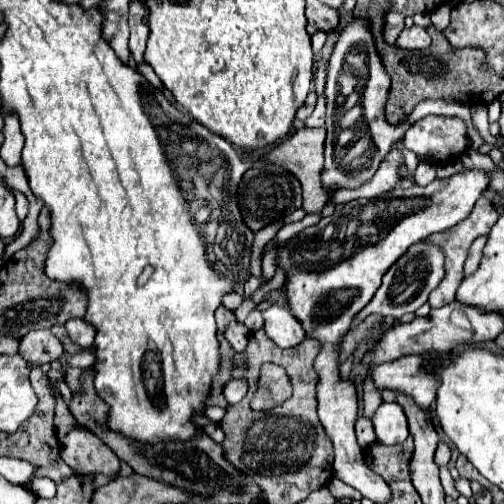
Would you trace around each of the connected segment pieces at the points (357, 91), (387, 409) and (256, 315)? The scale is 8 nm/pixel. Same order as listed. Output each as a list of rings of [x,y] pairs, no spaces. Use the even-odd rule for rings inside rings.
[[[353,19],[341,33],[335,45],[335,51],[329,59],[327,69],[327,83],[325,83],[325,97],[327,97],[327,141],[325,141],[325,169],[321,173],[323,185],[329,191],[335,189],[355,189],[363,185],[367,179],[375,175],[383,157],[391,151],[397,139],[425,115],[447,115],[447,117],[461,117],[467,124],[467,135],[470,147],[478,150],[478,144],[485,144],[483,138],[474,128],[471,121],[471,105],[457,103],[449,99],[437,101],[421,101],[401,127],[393,127],[385,121],[385,101],[389,95],[389,75],[385,73],[381,59],[377,57],[373,35],[369,31],[369,23],[365,19]]]
[[[381,403],[373,415],[377,441],[383,445],[397,445],[409,437],[407,417],[397,403]]]
[[[256,306],[250,312],[243,323],[251,333],[255,333],[264,325],[262,313],[257,310]]]

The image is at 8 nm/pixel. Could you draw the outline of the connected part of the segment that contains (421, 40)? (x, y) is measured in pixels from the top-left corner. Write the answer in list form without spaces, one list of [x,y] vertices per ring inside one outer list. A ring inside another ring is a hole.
[[[413,25],[411,29],[403,29],[397,43],[401,49],[427,49],[431,45],[431,37],[423,27]]]

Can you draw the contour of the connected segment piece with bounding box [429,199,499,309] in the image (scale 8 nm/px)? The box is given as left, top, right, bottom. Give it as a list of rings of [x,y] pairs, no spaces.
[[[479,199],[477,205],[475,205],[475,209],[471,211],[471,215],[469,215],[467,219],[463,219],[461,223],[457,223],[457,227],[451,227],[451,229],[445,231],[445,233],[433,235],[431,241],[437,243],[437,245],[441,245],[443,251],[445,251],[445,277],[443,277],[443,281],[439,283],[439,287],[433,289],[431,295],[429,295],[429,305],[431,305],[433,309],[435,309],[435,307],[443,307],[443,305],[455,301],[455,291],[457,291],[461,279],[463,279],[463,263],[465,263],[465,257],[467,257],[469,247],[471,247],[471,243],[473,243],[477,237],[487,235],[487,233],[491,231],[491,227],[495,225],[497,217],[499,217],[499,213],[491,207],[491,203],[489,203],[487,199]]]

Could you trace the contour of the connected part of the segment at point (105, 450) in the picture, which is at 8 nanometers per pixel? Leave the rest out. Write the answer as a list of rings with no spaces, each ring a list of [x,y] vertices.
[[[73,425],[73,429],[61,439],[61,445],[61,459],[65,459],[77,475],[103,473],[113,477],[119,471],[117,455],[81,425]]]

